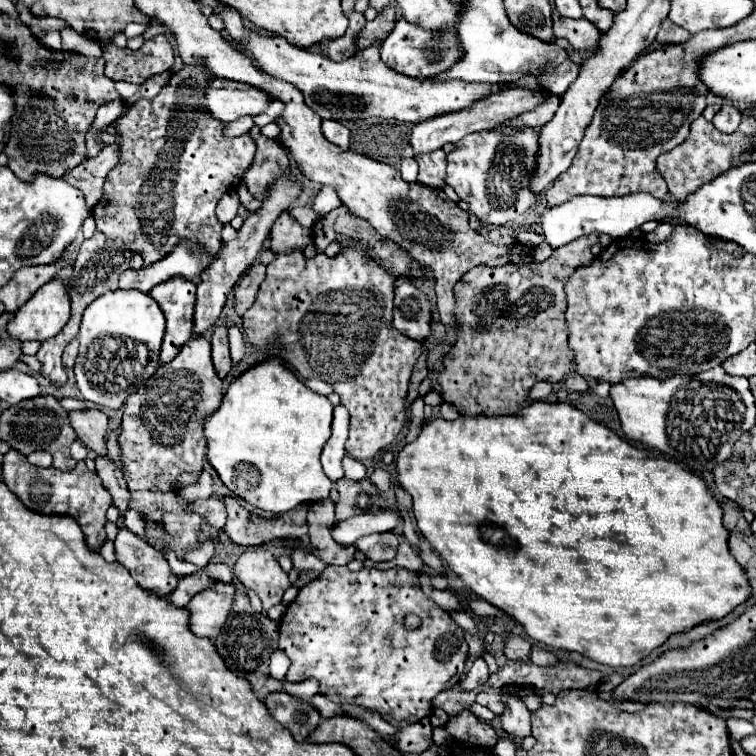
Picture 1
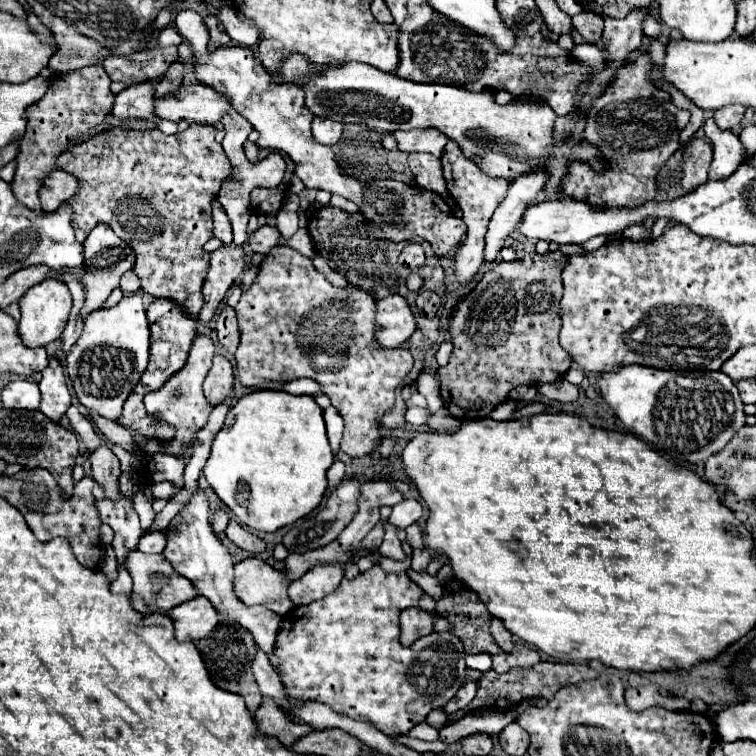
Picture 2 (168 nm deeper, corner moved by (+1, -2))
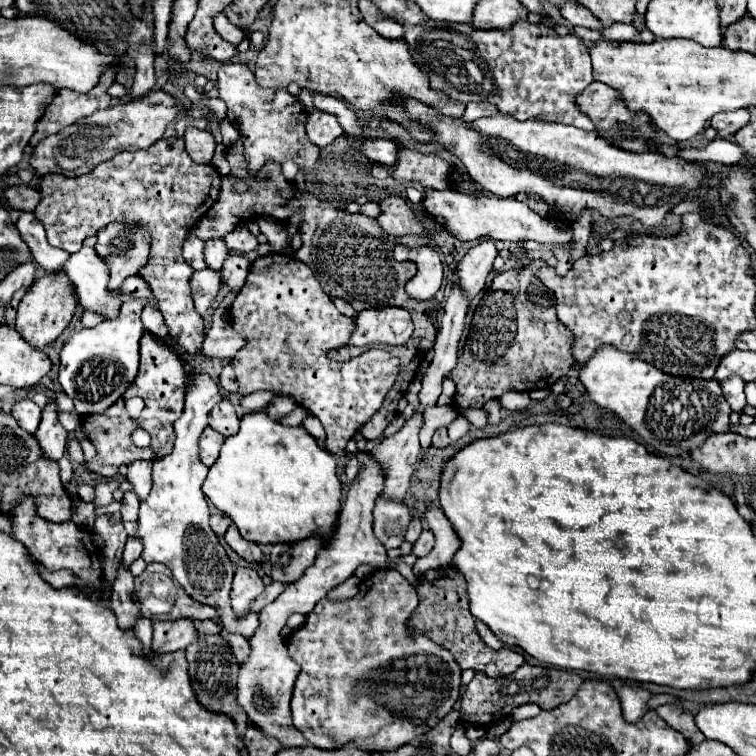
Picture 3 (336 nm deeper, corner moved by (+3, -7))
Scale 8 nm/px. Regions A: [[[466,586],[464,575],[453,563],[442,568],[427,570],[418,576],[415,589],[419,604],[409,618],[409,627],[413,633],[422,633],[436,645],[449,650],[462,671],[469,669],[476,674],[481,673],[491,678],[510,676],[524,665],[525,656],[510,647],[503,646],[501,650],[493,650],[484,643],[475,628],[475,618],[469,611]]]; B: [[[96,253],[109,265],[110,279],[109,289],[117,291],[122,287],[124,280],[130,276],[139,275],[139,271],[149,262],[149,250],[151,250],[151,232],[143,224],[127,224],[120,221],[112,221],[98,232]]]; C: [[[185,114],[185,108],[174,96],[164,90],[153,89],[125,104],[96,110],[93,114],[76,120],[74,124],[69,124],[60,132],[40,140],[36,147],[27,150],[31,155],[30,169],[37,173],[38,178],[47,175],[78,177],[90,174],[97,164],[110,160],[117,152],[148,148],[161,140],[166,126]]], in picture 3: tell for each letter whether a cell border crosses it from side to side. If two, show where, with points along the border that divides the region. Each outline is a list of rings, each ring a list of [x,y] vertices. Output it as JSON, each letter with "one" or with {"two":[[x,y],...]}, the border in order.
{"A":"one","B":"one","C":"one"}

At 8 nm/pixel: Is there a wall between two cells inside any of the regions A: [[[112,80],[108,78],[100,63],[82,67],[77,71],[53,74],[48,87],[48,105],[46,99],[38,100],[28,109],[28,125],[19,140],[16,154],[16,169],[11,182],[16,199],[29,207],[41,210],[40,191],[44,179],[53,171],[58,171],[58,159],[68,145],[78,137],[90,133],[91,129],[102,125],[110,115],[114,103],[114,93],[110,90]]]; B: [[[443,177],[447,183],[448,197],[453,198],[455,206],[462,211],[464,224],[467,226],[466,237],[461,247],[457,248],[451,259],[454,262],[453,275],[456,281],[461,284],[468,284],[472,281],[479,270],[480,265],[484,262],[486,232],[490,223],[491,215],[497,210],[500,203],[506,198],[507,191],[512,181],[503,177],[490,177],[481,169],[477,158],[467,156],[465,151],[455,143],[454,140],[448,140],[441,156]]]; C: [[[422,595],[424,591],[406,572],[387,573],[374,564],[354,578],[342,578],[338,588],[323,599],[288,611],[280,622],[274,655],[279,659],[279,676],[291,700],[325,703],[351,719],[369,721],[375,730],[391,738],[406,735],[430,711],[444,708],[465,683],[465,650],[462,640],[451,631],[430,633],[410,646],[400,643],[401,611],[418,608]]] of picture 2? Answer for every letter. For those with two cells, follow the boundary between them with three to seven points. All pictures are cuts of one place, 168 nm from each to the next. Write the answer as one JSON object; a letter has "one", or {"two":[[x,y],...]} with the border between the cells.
{"A":"one","B":"one","C":"one"}

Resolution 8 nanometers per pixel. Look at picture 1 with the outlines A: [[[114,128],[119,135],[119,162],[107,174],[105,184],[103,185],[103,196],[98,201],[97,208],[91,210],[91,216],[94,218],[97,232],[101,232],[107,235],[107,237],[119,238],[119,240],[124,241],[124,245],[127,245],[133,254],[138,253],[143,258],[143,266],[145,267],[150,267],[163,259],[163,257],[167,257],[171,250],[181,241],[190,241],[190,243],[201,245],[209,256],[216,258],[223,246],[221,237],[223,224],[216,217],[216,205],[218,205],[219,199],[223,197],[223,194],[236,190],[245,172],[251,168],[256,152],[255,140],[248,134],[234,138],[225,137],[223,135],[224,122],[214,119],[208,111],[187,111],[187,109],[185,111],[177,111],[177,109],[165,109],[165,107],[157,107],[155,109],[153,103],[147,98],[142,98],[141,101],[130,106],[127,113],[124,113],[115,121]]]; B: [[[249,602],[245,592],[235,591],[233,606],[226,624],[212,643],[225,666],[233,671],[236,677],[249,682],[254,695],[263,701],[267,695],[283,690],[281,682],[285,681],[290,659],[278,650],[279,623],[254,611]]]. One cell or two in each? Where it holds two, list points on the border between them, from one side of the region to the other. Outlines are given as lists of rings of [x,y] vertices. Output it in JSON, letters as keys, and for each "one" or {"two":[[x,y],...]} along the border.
{"A":"one","B":{"two":[[277,650],[269,657],[269,673],[280,682]]}}

